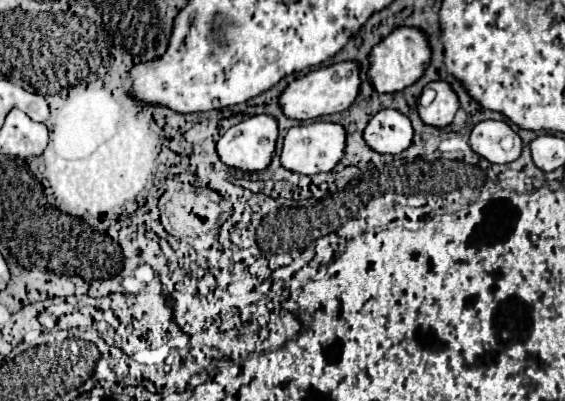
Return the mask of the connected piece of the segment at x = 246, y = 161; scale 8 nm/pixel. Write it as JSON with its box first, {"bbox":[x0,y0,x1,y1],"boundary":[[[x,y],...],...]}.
{"bbox":[218,114,278,172],"boundary":[[[268,114],[252,116],[236,126],[232,126],[220,140],[218,140],[218,156],[226,166],[240,168],[246,172],[260,172],[266,170],[274,158],[278,142],[278,120]]]}

